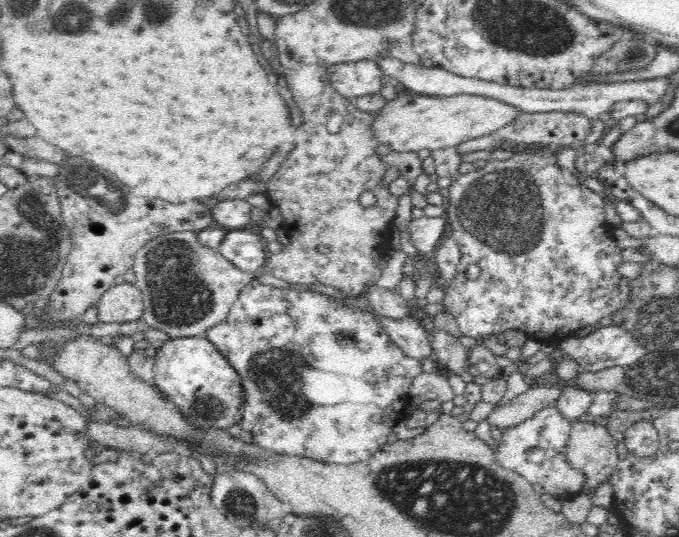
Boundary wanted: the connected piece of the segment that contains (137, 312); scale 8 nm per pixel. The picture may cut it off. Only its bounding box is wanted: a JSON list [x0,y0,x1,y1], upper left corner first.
[97,283,145,324]

